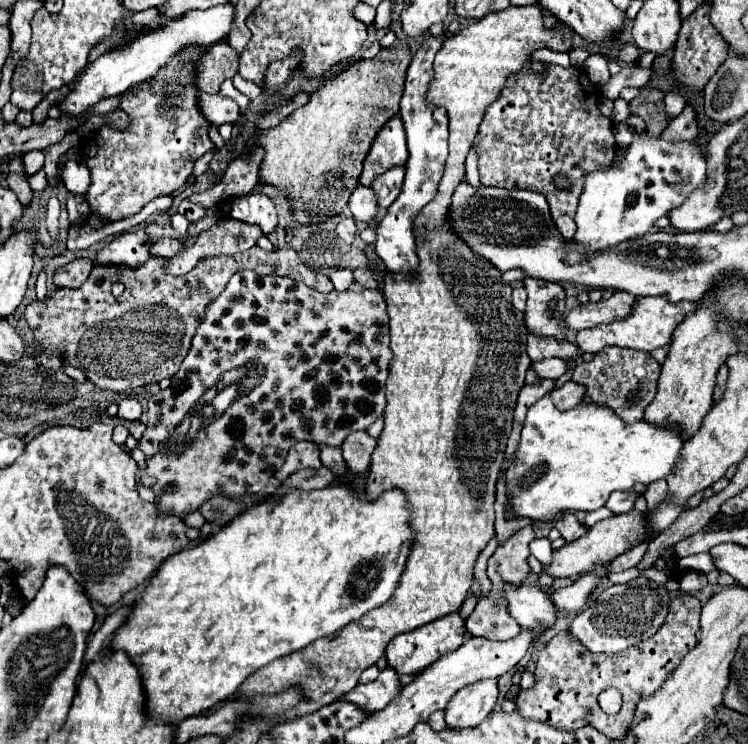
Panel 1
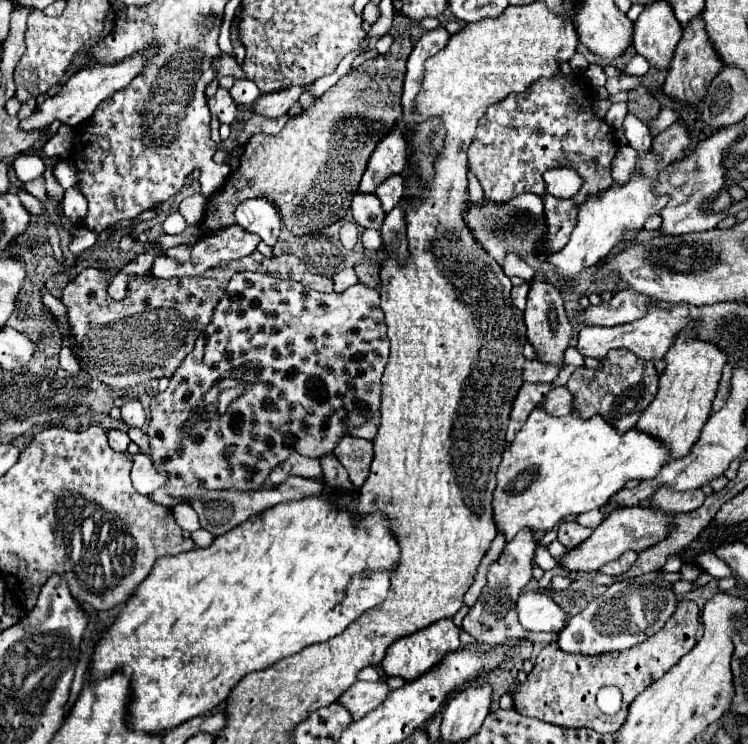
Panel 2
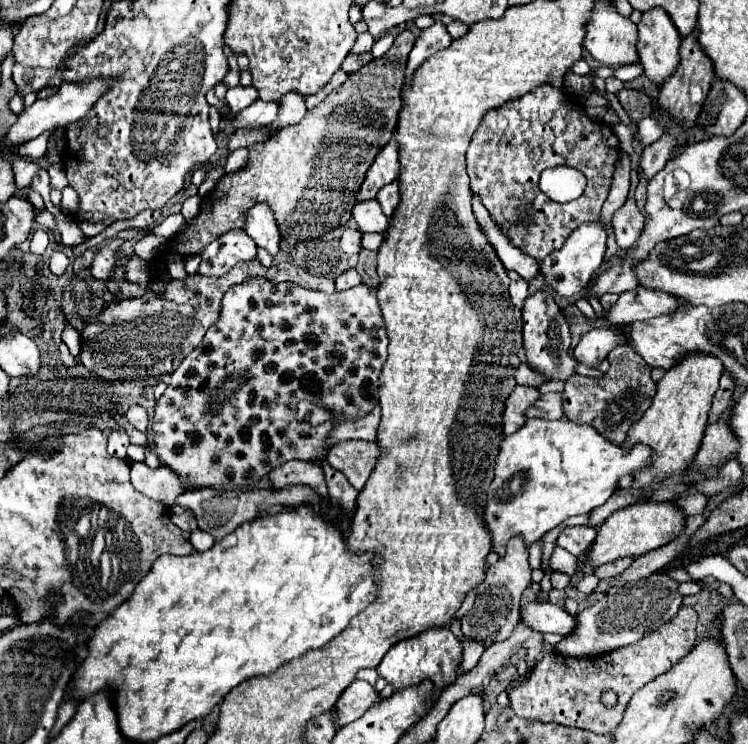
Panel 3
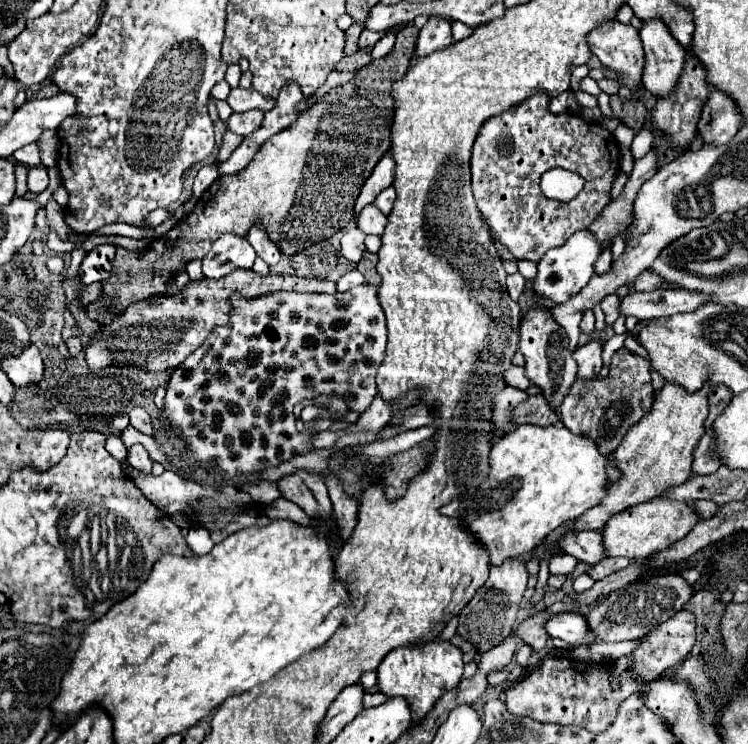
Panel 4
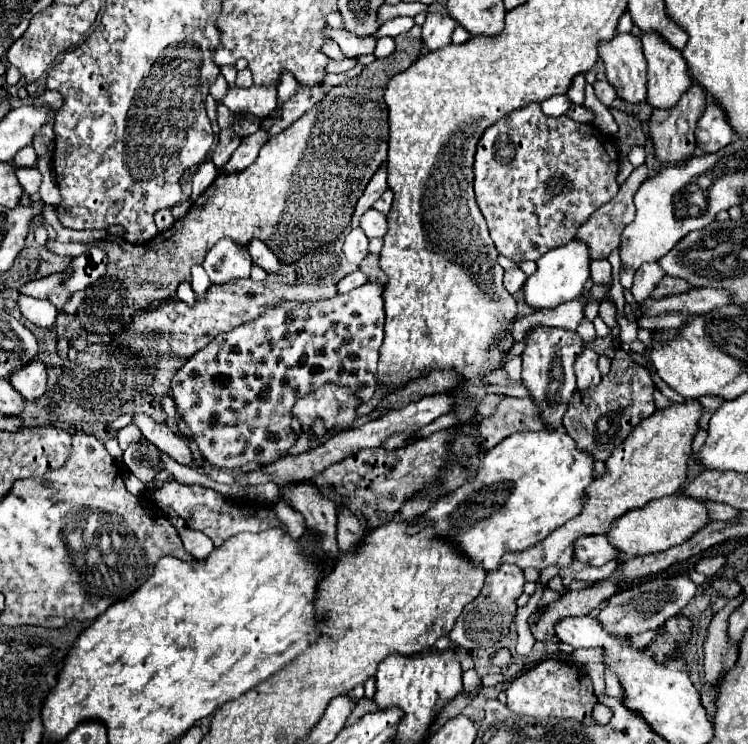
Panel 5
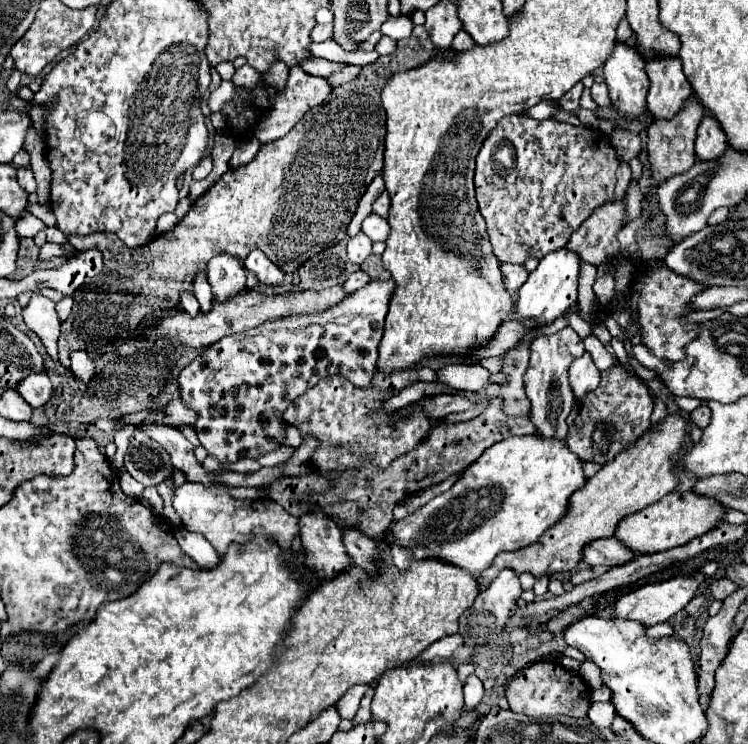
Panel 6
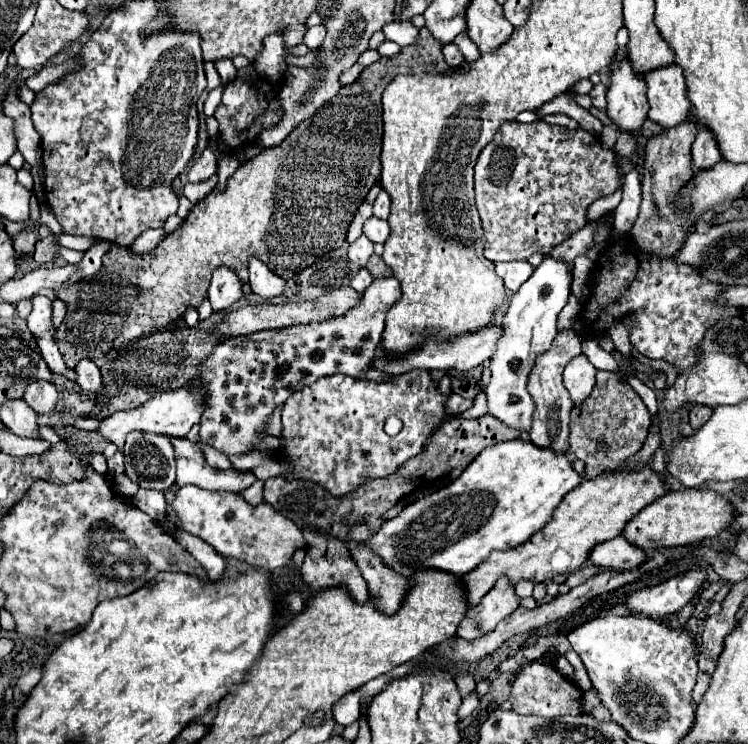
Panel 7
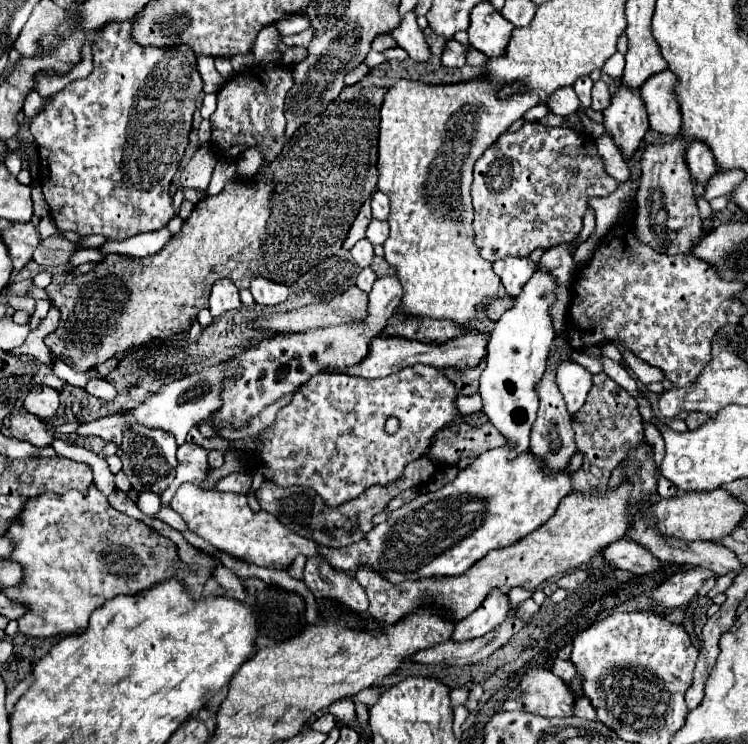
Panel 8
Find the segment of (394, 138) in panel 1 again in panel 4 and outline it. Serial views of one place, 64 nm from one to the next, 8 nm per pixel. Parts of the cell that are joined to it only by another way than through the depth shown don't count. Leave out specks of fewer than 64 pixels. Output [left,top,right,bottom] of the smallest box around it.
[354,152,394,220]

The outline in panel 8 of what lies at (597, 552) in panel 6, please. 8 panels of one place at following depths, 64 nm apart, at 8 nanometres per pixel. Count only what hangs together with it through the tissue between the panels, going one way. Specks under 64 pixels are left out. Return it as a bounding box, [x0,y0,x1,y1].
[600,538,662,574]

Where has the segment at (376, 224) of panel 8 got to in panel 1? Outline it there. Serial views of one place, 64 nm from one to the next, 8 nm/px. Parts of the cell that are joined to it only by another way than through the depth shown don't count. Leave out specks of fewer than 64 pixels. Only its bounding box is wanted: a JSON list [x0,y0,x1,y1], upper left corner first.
[348,186,378,224]

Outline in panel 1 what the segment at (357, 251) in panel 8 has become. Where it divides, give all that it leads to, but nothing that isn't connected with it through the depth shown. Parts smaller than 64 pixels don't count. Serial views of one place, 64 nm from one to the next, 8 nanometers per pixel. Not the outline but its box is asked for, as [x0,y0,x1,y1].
[338,218,356,244]

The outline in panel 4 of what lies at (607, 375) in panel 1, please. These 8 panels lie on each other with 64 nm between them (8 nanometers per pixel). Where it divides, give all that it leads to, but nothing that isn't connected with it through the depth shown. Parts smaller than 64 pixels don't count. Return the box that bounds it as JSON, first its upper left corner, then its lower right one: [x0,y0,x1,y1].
[560,348,654,456]

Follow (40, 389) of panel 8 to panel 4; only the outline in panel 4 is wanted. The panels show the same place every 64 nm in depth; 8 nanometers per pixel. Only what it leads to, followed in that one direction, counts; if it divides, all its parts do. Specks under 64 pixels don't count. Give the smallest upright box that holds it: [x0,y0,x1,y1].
[2,344,44,388]

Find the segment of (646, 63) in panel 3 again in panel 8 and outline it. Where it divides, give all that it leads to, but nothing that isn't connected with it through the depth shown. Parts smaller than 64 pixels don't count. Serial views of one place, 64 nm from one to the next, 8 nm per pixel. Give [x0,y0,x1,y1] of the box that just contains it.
[640,70,680,136]

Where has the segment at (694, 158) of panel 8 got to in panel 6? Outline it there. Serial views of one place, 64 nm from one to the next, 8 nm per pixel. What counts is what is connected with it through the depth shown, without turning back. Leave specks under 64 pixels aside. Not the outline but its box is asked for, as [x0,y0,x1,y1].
[694,114,728,162]

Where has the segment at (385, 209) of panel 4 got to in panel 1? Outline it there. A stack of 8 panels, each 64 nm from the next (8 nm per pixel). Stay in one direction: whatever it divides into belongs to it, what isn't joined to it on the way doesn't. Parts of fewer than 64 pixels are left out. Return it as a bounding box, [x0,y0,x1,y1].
[374,168,404,208]

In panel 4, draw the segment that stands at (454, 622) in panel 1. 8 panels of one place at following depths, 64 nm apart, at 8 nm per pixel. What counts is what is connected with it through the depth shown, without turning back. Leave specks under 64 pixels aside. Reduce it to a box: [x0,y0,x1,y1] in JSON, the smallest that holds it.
[378,642,464,726]

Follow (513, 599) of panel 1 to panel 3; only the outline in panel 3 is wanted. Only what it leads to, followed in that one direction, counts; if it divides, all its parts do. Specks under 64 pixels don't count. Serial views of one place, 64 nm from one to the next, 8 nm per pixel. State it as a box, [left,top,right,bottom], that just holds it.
[522,602,576,636]

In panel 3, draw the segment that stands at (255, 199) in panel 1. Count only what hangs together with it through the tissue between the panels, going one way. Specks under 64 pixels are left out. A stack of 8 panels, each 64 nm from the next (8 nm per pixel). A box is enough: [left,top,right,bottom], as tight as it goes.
[246,206,280,258]

